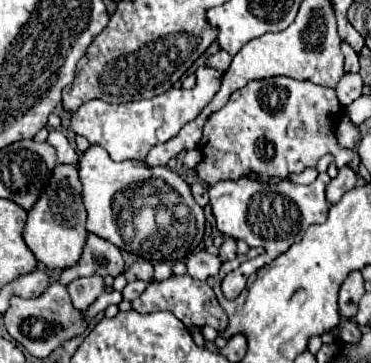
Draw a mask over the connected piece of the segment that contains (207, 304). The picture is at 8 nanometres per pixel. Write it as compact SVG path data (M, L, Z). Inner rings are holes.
M171 275L165 281L151 281L145 293L133 301L133 309L139 313L155 313L155 311L171 311L179 321L183 321L185 327L197 325L213 325L219 333L227 327L227 315L219 307L213 289L207 283L195 281L189 275Z

